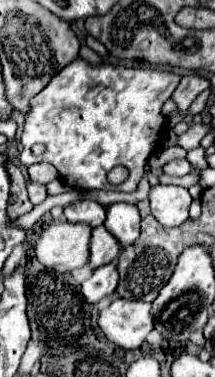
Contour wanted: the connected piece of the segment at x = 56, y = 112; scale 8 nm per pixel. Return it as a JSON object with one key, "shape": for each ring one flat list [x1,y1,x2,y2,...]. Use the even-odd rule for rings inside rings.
{"shape":[[76,58,76,62,70,62,52,82,32,98,30,112,26,116,24,132,22,132,22,146,20,162,24,166,30,166,34,162,48,162,56,166,62,182,76,188,76,190,120,190,120,192,136,192,138,182,144,174,144,162,146,158,162,144,166,118,160,114,162,104,172,96,180,82,178,74,172,74,168,70,158,68,124,68,124,66,112,66,102,64,98,68,88,66,82,58],[42,146,44,150,40,154,34,154,32,148],[114,166,126,166,130,170,130,176,124,184,110,184,106,174]]}

